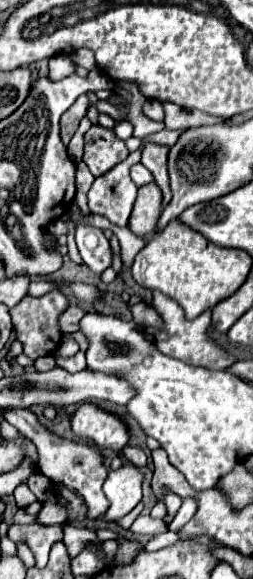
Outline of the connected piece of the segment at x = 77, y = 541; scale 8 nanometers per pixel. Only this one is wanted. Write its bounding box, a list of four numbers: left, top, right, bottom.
[62,523,102,557]

